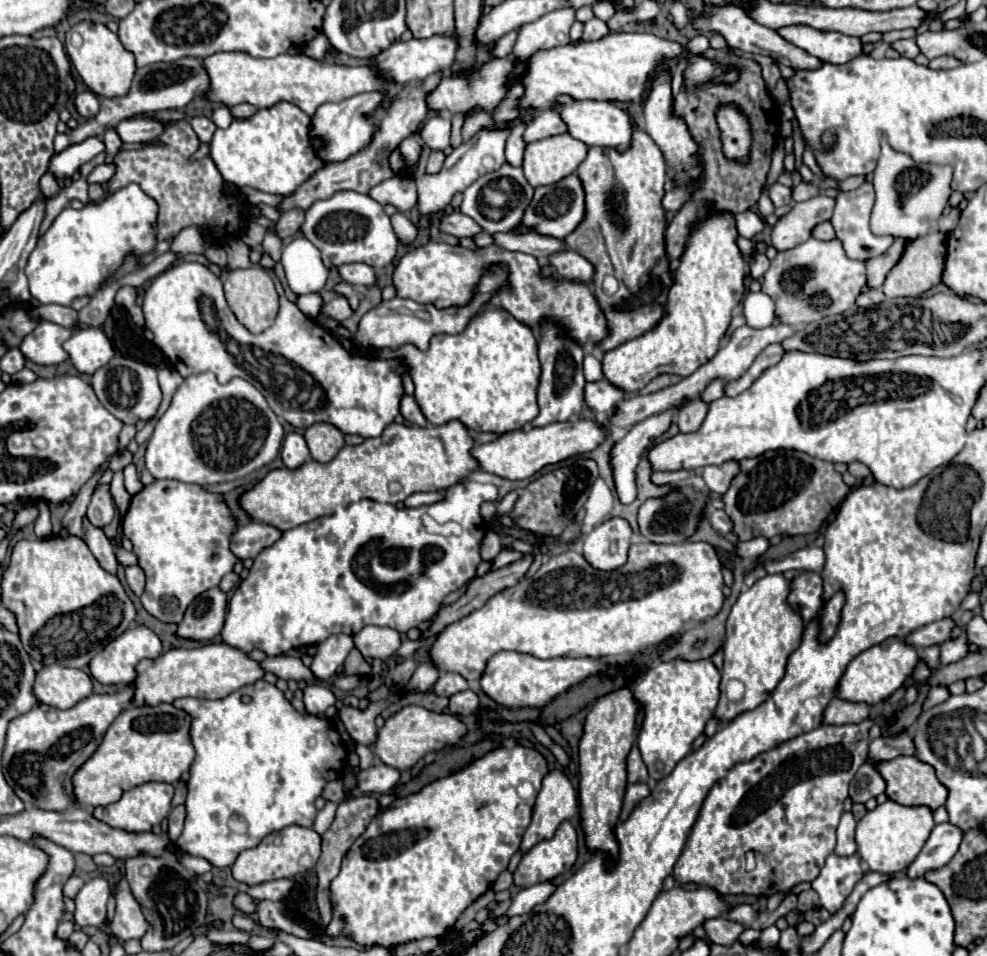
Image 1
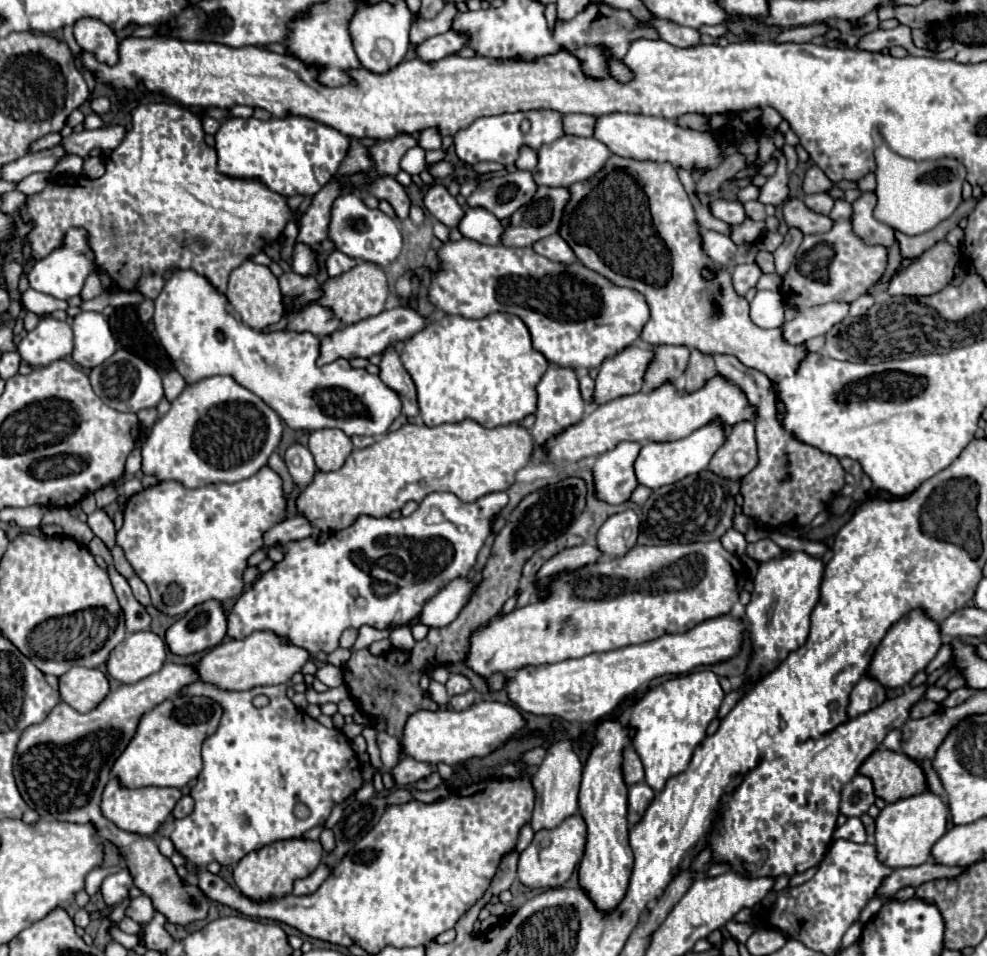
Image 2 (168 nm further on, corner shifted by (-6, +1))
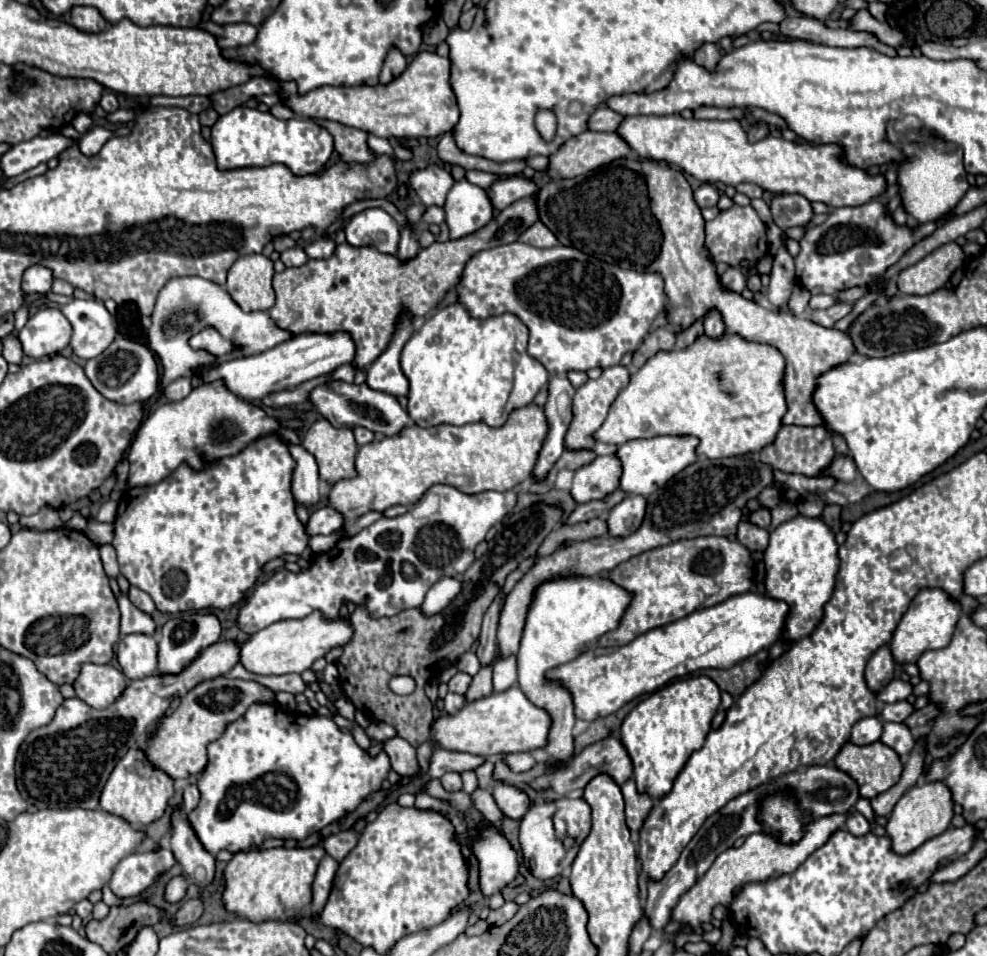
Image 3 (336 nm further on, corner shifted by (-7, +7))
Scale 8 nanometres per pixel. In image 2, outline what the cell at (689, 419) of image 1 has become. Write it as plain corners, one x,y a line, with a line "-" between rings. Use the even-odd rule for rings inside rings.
692,349
690,363
688,363
686,377
684,377
684,389
698,391
698,387
702,387
702,383
706,383
706,379
712,379
716,373
718,371
714,367
714,359
700,353
698,349

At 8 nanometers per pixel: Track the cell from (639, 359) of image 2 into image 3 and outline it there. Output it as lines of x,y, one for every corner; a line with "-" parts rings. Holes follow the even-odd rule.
615,365
615,367
609,367
601,373
599,379
589,379
585,385
581,385
573,397
573,421
567,429
567,435
565,435
565,447
569,451
579,451
579,449
593,449
595,447
595,439
593,439
593,433
601,427
601,423
605,421
607,417
607,411
611,407
611,403
615,401
615,397
619,395
619,391
623,387
627,387
629,383
629,373
623,365

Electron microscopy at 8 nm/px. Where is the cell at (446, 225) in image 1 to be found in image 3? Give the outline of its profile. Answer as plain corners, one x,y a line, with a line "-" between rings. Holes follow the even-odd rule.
429,165
425,169
411,171
409,175
409,187
417,193
417,197
429,207
429,205
445,205
445,197
449,189
453,187
453,177
449,171
445,171
439,165

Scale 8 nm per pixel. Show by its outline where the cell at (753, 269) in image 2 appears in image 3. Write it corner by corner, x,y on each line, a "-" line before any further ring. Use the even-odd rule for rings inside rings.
729,267
729,269
719,277
719,281
723,283
725,289
729,289
729,291
733,291
733,293
741,293
741,291
745,289
745,281
747,281
747,277
745,277
739,269

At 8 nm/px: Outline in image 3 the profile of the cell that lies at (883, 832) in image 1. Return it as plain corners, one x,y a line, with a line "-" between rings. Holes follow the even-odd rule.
927,781
913,785
893,807
893,813
887,823
887,835
893,841
893,851
899,855
907,855
923,845
927,839
941,835
953,819
953,797
949,787
943,781

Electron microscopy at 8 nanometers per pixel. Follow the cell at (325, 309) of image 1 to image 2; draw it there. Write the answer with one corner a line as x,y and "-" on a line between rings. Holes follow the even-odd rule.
308,303
290,323
292,331
310,331
316,337
326,337
340,327
340,319
330,311
330,307
320,303

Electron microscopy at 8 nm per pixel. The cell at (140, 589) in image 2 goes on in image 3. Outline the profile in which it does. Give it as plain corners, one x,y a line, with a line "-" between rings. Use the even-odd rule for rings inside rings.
131,587
131,589
129,589
129,601
131,601
137,609
141,609
143,613
147,613
147,615
151,615
151,613
155,611
153,599
151,599
145,591
141,591
141,589

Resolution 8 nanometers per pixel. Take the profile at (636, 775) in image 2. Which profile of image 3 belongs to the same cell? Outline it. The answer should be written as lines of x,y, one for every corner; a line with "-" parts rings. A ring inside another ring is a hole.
609,737
609,739
603,739
603,741
597,741
589,747
585,747
579,755
575,755
571,759
571,763
567,763
563,769
557,769
555,773
549,773
549,775
541,775
537,779
533,779
529,785
535,789
535,791
547,791
549,795
553,797
565,797
567,793
571,791
583,791
585,785
595,777
595,775
609,775
617,785
623,785
627,779
633,777
633,765
631,765
631,759
623,747
623,743
617,739
617,737

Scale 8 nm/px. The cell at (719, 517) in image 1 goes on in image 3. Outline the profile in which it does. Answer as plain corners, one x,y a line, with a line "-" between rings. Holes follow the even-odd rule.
759,509
759,511
749,515
749,521
759,525
761,529
769,529
769,525
771,525
771,513
769,513
769,509

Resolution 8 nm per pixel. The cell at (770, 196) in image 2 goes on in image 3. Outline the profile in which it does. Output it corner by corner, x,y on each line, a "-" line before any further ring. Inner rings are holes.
739,183
739,185
735,187
735,191
747,195
749,199
753,199
753,197
761,197
761,195
763,195
763,189
761,189
759,185
753,185
753,183

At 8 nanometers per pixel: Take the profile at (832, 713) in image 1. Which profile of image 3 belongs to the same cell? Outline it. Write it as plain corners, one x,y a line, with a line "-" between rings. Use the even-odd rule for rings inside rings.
881,645
869,659
865,669
865,681
873,693
877,693
881,687
885,687
893,679
895,661
891,655
889,645

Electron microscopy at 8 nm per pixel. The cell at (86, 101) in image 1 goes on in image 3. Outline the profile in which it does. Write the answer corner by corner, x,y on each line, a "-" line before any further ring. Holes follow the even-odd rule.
105,91
105,95
101,97
101,107
107,113
113,113
113,111
119,109
119,103
117,103
117,97
115,97
113,91

